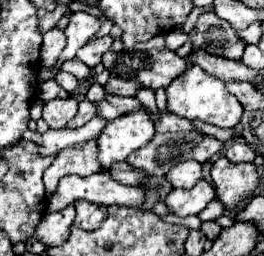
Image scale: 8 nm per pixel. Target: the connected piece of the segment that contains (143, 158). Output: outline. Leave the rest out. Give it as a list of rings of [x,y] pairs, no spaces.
[[[187,131],[187,133],[171,133],[171,135],[155,135],[149,145],[143,149],[137,149],[127,157],[131,165],[137,169],[145,169],[153,175],[165,175],[169,167],[173,167],[179,161],[209,161],[215,153],[219,153],[225,147],[223,141],[203,133],[203,131]]]

